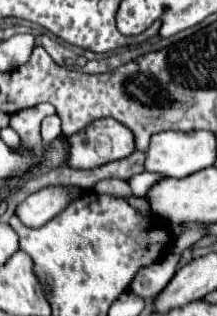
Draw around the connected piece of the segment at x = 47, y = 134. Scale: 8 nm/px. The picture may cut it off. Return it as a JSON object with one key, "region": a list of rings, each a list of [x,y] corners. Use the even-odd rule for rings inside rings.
{"region":[[[49,115],[41,123],[41,137],[45,143],[51,143],[53,139],[61,137],[61,119],[57,115]]]}

